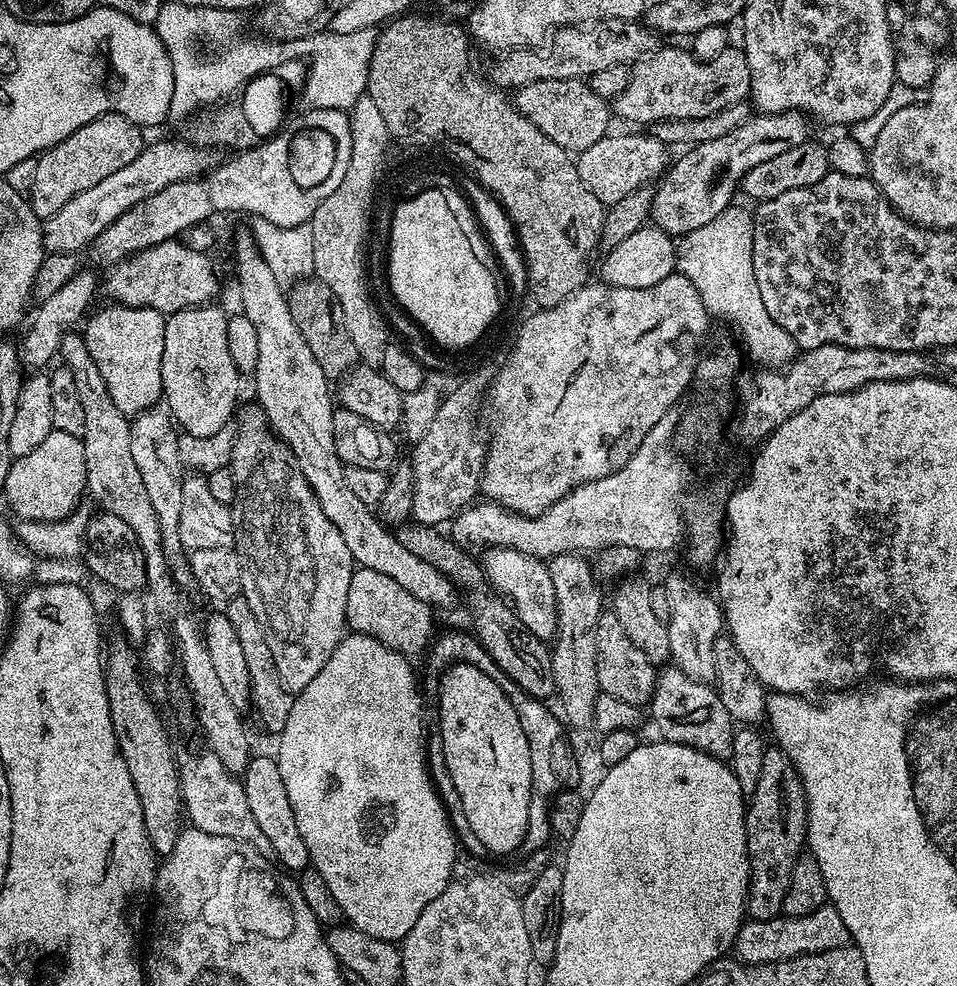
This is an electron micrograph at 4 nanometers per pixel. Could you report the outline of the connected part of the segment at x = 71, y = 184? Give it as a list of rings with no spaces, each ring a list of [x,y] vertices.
[[[107,112],[94,122],[86,122],[70,138],[62,138],[52,148],[46,148],[38,157],[38,170],[34,177],[34,186],[30,193],[30,201],[34,214],[47,218],[58,214],[74,194],[82,194],[82,190],[90,190],[102,178],[122,170],[146,147],[145,133],[139,124],[130,122],[130,118],[122,118],[122,114]]]

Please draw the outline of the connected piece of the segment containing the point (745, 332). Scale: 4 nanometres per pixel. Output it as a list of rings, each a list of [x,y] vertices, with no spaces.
[[[731,204],[714,221],[681,237],[676,244],[675,271],[680,272],[684,277],[689,278],[690,282],[693,282],[709,315],[716,317],[721,314],[728,323],[734,324],[749,356],[760,363],[757,365],[778,370],[795,360],[799,355],[800,349],[794,342],[794,338],[791,338],[790,334],[787,334],[786,330],[783,330],[782,326],[775,322],[774,318],[767,313],[766,306],[763,305],[762,292],[754,275],[753,224],[750,208],[746,209],[738,204]]]

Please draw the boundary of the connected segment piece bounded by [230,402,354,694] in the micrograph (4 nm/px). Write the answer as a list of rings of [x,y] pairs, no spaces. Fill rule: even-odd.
[[[249,402],[243,408],[244,405],[234,416],[236,437],[232,447],[232,463],[230,465],[236,483],[236,497],[230,507],[232,521],[234,522],[234,534],[236,535],[234,547],[238,558],[242,562],[242,586],[240,591],[246,598],[246,602],[250,602],[250,610],[254,610],[254,618],[264,627],[266,646],[270,646],[270,654],[274,654],[274,666],[278,666],[278,678],[282,678],[282,686],[287,692],[295,694],[306,690],[306,686],[310,686],[310,682],[314,682],[314,678],[318,678],[318,670],[322,670],[322,666],[326,666],[330,654],[334,654],[334,650],[346,635],[346,594],[350,594],[350,578],[354,571],[354,561],[350,549],[346,547],[346,541],[342,539],[342,534],[338,534],[338,526],[334,526],[334,522],[330,522],[330,518],[326,518],[326,514],[322,514],[322,506],[318,506],[318,498],[314,494],[314,490],[310,490],[306,478],[300,472],[300,469],[296,467],[292,451],[268,427],[268,419],[259,404]]]

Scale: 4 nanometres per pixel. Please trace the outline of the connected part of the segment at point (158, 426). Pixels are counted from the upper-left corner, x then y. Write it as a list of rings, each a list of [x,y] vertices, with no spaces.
[[[160,406],[148,408],[140,413],[131,421],[131,426],[130,450],[138,466],[138,474],[142,474],[142,486],[146,486],[150,506],[154,506],[154,514],[158,516],[158,526],[164,539],[164,553],[168,555],[170,575],[177,585],[191,585],[192,572],[187,566],[185,557],[181,555],[178,534],[178,518],[182,518],[182,486],[186,475],[184,463],[178,454],[178,429],[171,415]]]

